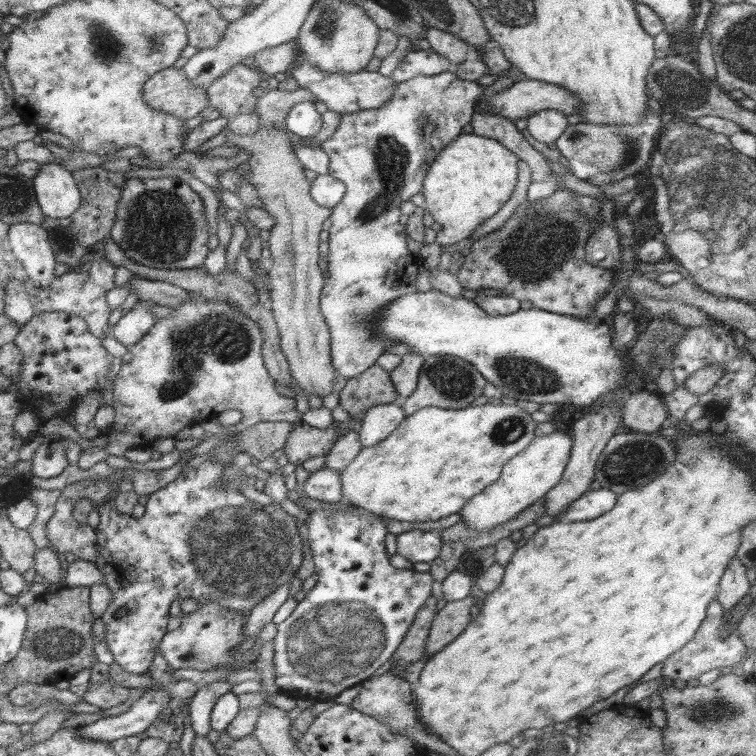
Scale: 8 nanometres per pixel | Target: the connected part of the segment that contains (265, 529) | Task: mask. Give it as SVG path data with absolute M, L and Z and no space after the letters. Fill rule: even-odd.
M206 459L197 468L186 467L170 484L166 484L160 490L156 490L156 492L150 494L145 505L145 513L140 518L128 516L128 514L118 514L118 510L114 506L114 499L108 500L104 504L95 505L100 520L95 529L98 556L96 556L96 562L94 563L104 573L103 584L110 589L114 599L101 617L107 629L105 644L113 655L115 664L118 664L126 673L144 674L149 672L155 654L158 652L160 641L167 634L167 625L170 617L169 609L174 601L181 603L182 599L191 597L199 601L200 604L201 602L216 602L227 608L227 610L248 614L258 602L261 602L266 596L276 590L276 588L285 584L288 579L292 579L302 564L304 558L302 538L300 538L300 530L296 527L295 518L280 508L275 510L268 509L262 506L262 504L248 499L242 492L232 490L232 488L224 490L224 486L222 486L222 475L224 475L222 466L216 464L211 459ZM121 608L126 608L128 613L126 616L122 616L122 618L116 618L115 615Z

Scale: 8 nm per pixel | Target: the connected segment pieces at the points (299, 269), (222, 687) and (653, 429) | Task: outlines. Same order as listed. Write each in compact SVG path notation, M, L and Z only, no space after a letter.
M300 86L294 91L266 89L262 96L258 96L256 104L261 119L259 130L253 136L238 136L224 130L222 134L226 142L251 153L247 163L251 169L251 182L262 199L264 209L274 217L268 240L272 254L266 269L270 287L267 305L278 326L281 352L289 364L292 378L304 395L324 398L334 392L338 376L331 359L331 334L320 312L319 300L324 288L324 276L318 265L319 236L332 209L320 206L312 198L310 182L291 148L295 138L285 128L288 112L302 102L315 103L314 93Z
M226 678L202 685L189 702L190 726L196 733L196 737L207 738L211 730L210 718L217 698L232 691L234 684Z
M650 389L638 390L625 399L621 414L632 431L652 434L659 433L660 424L670 417L661 395Z

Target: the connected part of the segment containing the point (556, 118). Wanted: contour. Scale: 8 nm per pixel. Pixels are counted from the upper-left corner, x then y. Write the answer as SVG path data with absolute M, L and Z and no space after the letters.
M540 110L528 118L527 130L536 141L549 146L557 142L568 126L569 122L564 113Z

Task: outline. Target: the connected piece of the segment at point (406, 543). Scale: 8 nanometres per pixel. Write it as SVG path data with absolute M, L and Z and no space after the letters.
M414 527L397 535L396 544L396 552L410 562L431 563L440 554L442 537L440 532L423 531L419 527Z

